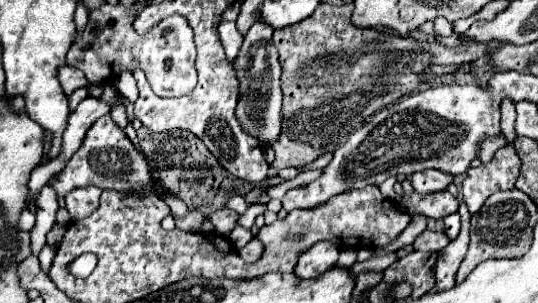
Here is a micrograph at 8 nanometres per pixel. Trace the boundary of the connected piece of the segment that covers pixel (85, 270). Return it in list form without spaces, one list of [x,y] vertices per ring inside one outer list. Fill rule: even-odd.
[[[83,254],[79,260],[75,260],[75,266],[69,266],[69,270],[71,270],[73,276],[85,278],[85,276],[89,276],[93,272],[95,264],[97,264],[97,258],[93,254]]]

